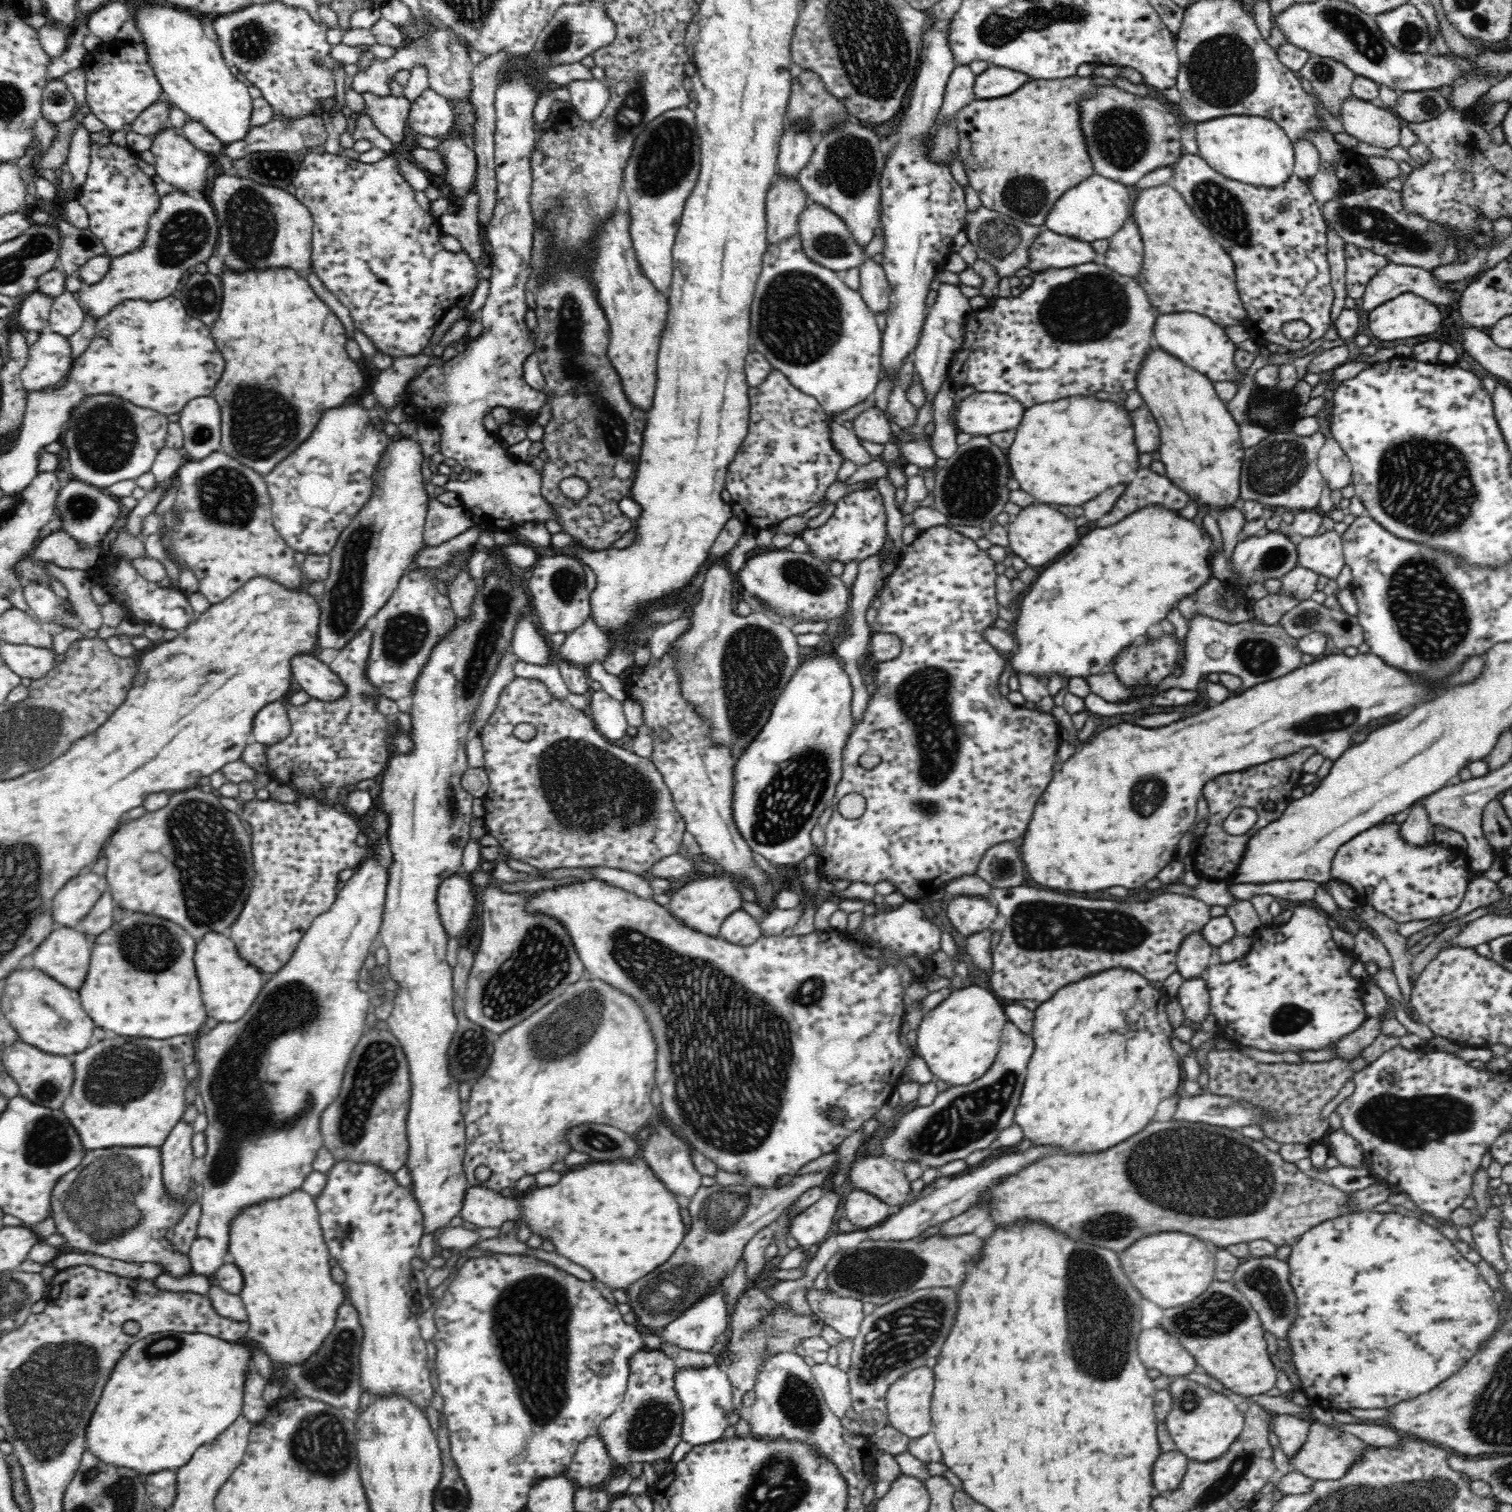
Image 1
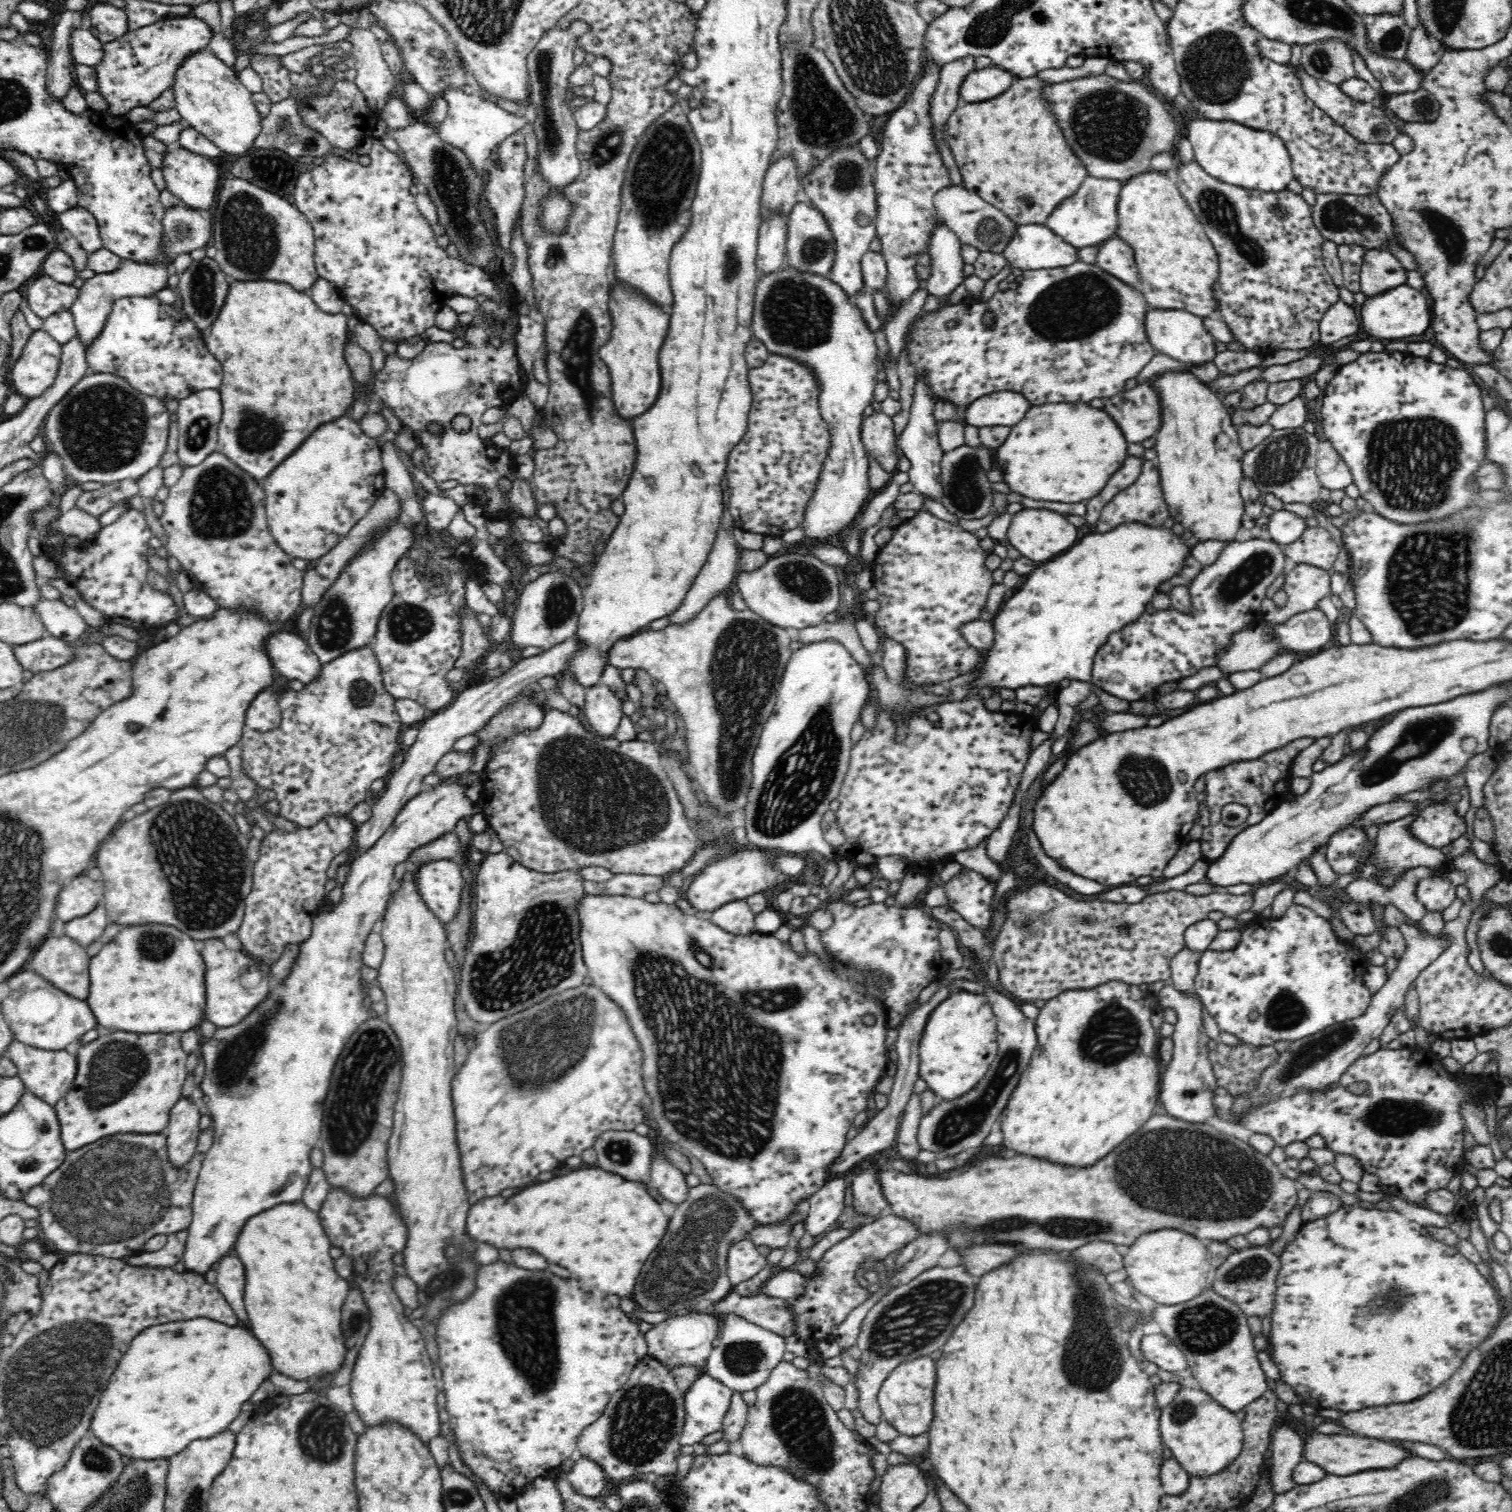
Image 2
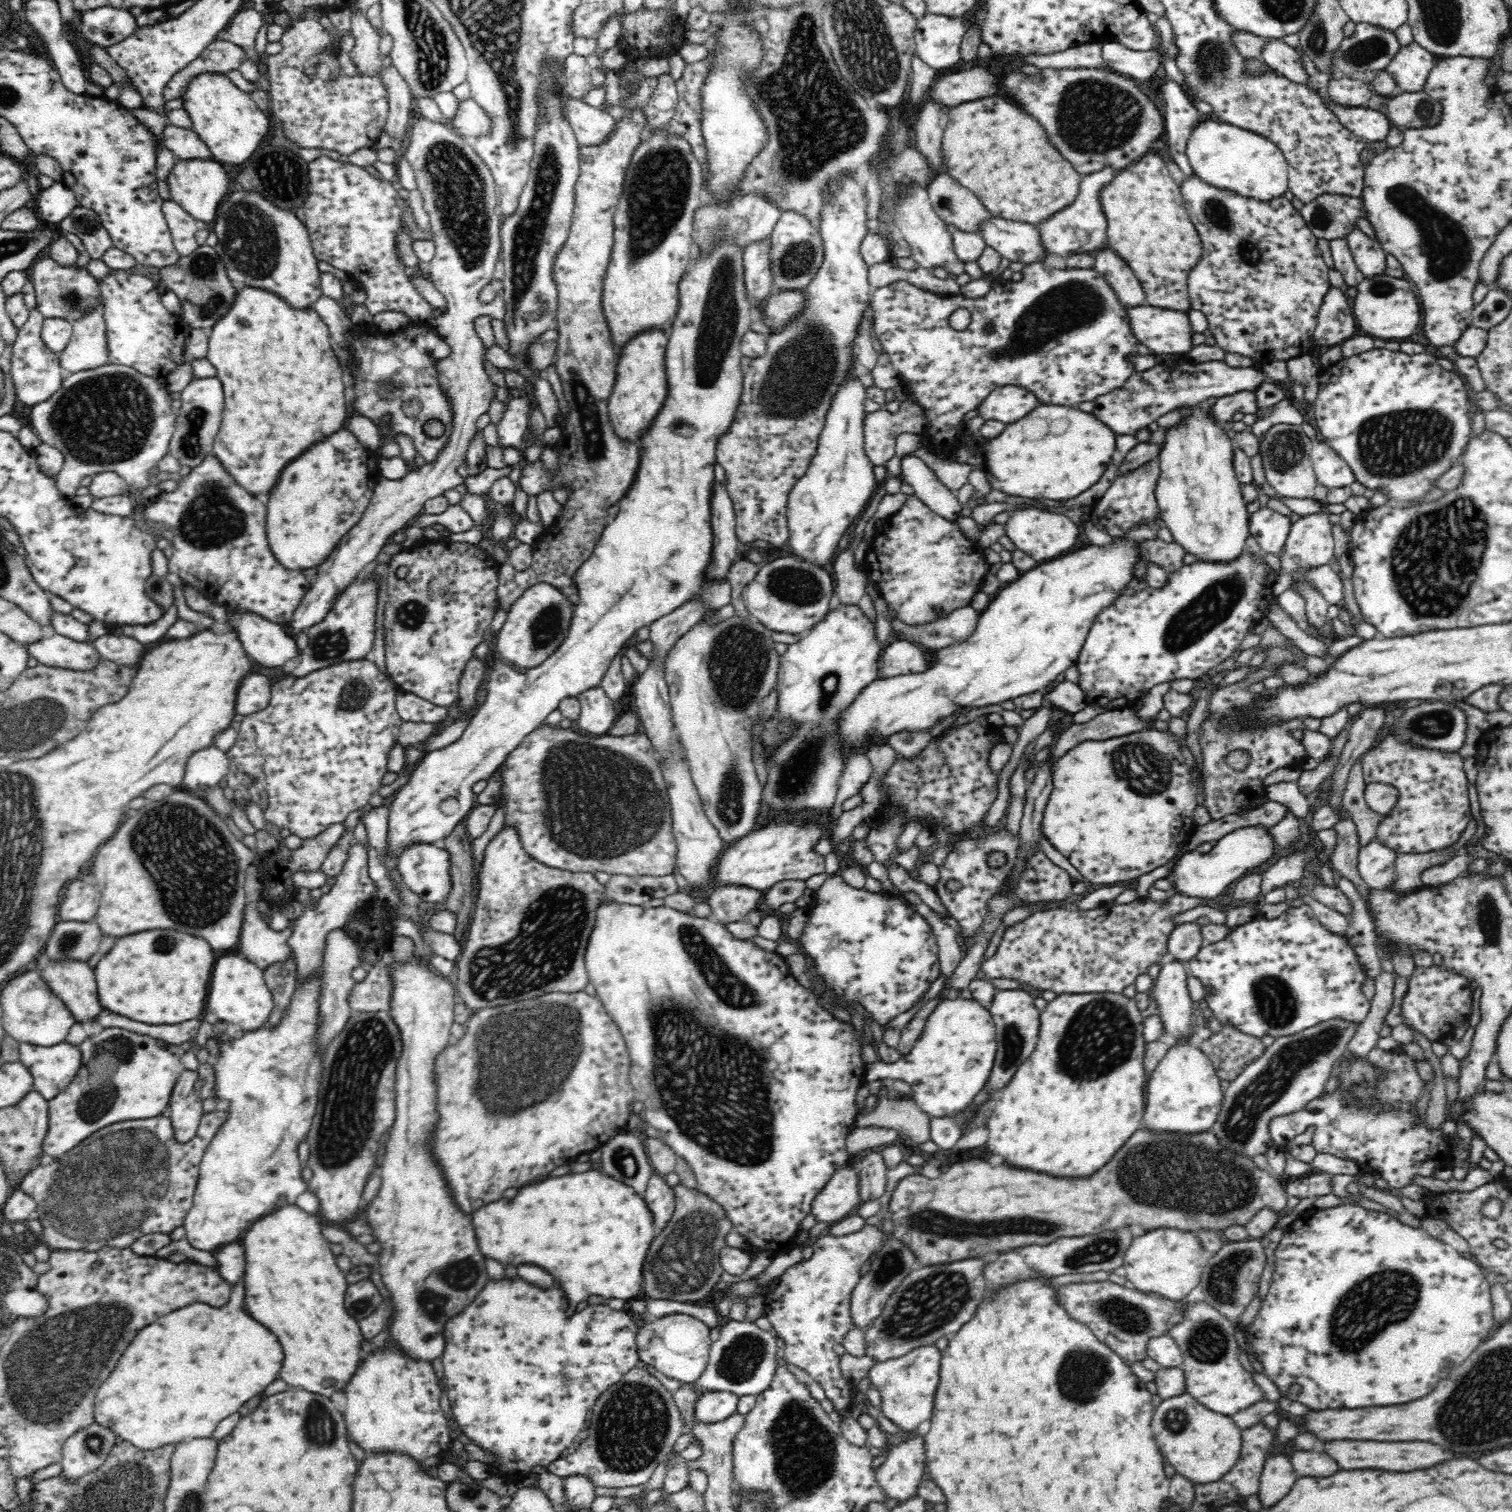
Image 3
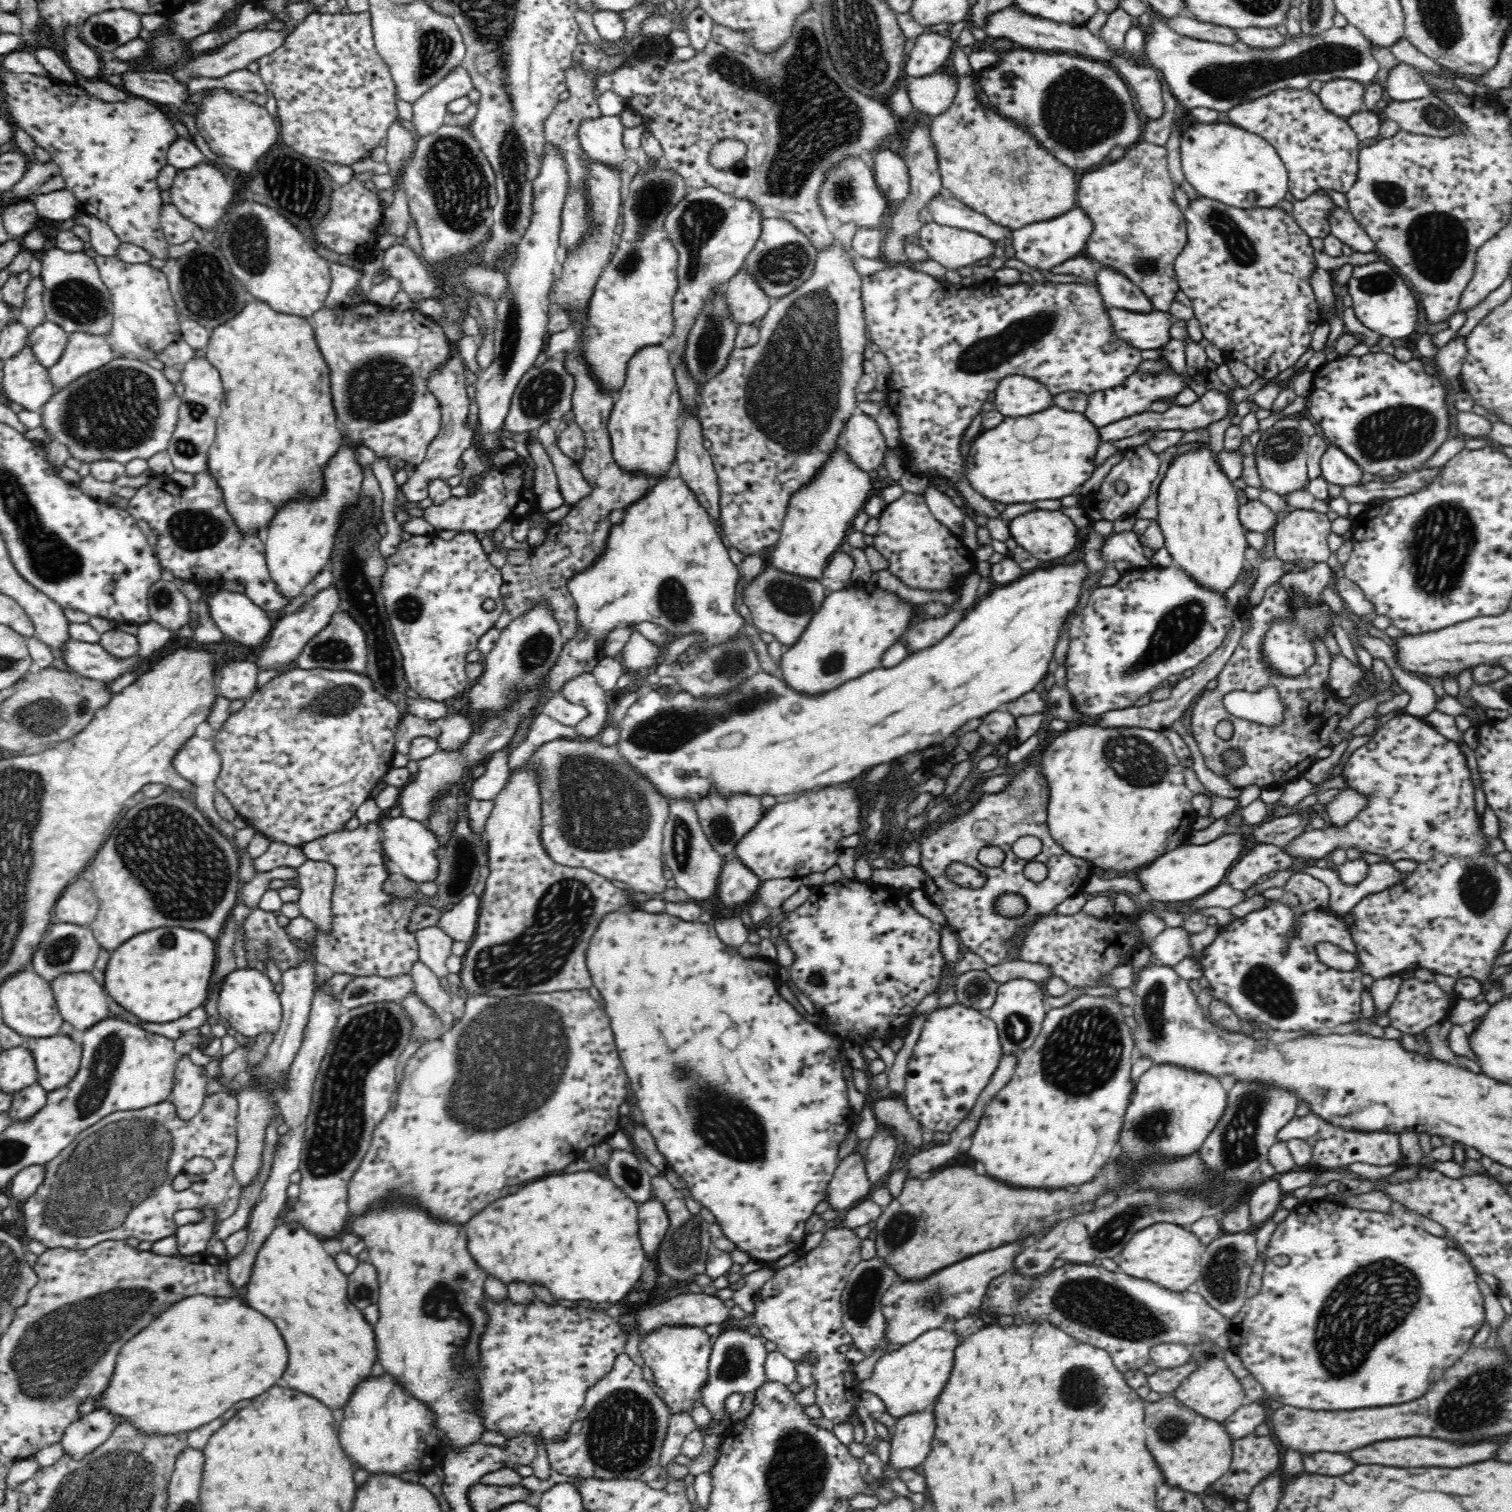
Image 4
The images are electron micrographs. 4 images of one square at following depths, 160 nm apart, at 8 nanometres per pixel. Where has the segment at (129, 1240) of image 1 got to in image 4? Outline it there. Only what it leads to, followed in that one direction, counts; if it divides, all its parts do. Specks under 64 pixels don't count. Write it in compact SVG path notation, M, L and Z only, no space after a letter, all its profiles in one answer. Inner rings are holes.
M224 1091L215 1095L208 1094L201 1109L190 1122L183 1122L177 1116L176 1107L168 1100L144 1110L111 1113L83 1130L56 1158L42 1165L42 1184L23 1202L22 1215L25 1218L27 1240L36 1238L48 1249L69 1250L87 1250L91 1245L107 1240L127 1241L129 1238L138 1238L140 1242L153 1242L175 1234L177 1227L173 1216L178 1210L202 1208L206 1204L218 1205L215 1208L217 1220L230 1218L238 1208L243 1188L233 1169L239 1143L236 1125L240 1114L239 1104L235 1097ZM195 1156L211 1160L213 1170L202 1174L188 1173L184 1164ZM178 1174L187 1175L191 1182L183 1191L176 1191L172 1185Z

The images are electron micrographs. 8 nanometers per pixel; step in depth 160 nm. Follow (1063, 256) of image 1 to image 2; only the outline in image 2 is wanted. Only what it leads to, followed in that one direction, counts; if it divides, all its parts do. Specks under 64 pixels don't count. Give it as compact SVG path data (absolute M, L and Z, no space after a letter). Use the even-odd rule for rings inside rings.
M1045 224L1018 225L1015 237L1004 249L1003 255L1012 267L1023 271L1065 267L1079 261L1078 248L1068 244Z

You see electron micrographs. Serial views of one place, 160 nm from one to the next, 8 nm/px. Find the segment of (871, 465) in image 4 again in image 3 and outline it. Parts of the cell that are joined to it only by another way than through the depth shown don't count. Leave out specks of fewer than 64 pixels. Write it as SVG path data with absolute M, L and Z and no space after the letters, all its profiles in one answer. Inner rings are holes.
M902 401L896 414L886 408L867 413L863 433L865 453L873 466L886 466L895 454L896 439L904 432L920 435L927 426L927 413L915 402Z

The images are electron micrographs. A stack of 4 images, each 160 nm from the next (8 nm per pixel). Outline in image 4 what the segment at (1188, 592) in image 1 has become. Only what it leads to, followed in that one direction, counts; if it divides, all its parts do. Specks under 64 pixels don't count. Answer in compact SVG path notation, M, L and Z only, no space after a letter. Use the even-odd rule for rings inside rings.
M1076 562L1076 564L1066 564L1066 566L1054 566L1048 570L1036 570L1036 572L1025 572L1018 581L1003 585L1002 587L993 588L978 605L968 611L964 618L959 622L958 626L944 638L942 642L938 642L936 646L932 646L926 650L911 652L898 666L894 668L880 668L880 670L871 670L870 674L864 674L862 678L856 678L854 682L846 682L840 688L826 692L818 698L810 698L804 694L796 694L794 689L788 688L783 678L776 678L764 671L758 671L746 681L742 682L741 689L718 697L717 699L696 699L690 693L681 691L674 697L666 699L663 695L665 686L653 686L646 695L637 698L637 701L630 706L626 715L617 724L620 726L620 740L616 744L620 754L636 769L646 775L646 779L656 784L656 788L662 792L662 796L666 798L689 798L697 802L702 796L708 794L710 786L714 786L726 796L734 792L747 792L754 796L764 796L764 794L772 794L779 799L792 797L792 792L800 792L800 790L810 790L814 786L830 786L830 784L840 784L846 780L854 780L860 774L869 771L878 764L896 763L898 758L912 752L912 750L925 750L930 746L937 746L936 742L942 742L948 738L954 730L958 730L962 724L966 724L972 718L982 718L988 713L1002 709L1003 706L1016 698L1024 696L1024 694L1032 692L1042 680L1048 676L1048 666L1052 659L1062 634L1064 634L1065 626L1070 626L1072 618L1070 615L1078 614L1077 606L1081 601L1084 583L1087 582L1090 575L1090 567L1086 562Z

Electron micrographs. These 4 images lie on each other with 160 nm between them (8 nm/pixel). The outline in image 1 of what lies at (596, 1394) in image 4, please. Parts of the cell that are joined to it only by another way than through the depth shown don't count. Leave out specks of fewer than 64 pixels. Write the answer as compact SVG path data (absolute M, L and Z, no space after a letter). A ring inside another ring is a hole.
M641 1348L638 1352L634 1352L630 1357L630 1376L628 1378L626 1392L622 1398L622 1402L617 1406L608 1418L605 1418L601 1425L597 1428L597 1434L604 1441L610 1459L618 1465L628 1465L634 1462L649 1462L664 1459L669 1463L672 1450L682 1442L682 1405L680 1399L674 1390L674 1372L677 1369L673 1358L670 1358L661 1349L652 1350Z

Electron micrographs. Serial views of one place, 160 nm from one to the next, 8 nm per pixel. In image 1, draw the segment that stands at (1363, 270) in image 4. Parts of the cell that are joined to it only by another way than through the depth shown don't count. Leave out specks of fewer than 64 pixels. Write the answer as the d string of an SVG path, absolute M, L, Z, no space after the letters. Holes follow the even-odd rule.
M1408 292L1368 314L1368 328L1376 338L1392 342L1432 334L1440 328L1440 307Z

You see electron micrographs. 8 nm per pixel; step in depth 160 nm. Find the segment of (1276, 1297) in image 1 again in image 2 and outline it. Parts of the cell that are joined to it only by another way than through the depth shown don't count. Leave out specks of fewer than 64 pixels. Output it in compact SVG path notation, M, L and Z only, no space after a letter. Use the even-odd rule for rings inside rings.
M1257 1246L1234 1250L1228 1260L1216 1269L1213 1289L1228 1300L1235 1302L1248 1317L1271 1317L1277 1291L1276 1279L1281 1269L1279 1256L1273 1254L1270 1248Z

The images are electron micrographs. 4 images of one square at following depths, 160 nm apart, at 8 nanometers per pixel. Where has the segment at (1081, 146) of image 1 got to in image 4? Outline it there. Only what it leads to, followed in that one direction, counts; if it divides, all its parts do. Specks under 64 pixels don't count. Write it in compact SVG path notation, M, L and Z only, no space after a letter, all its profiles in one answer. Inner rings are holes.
M958 77L958 94L950 108L941 115L930 118L931 136L936 151L943 189L966 206L980 214L985 214L1002 226L1018 230L1032 224L1056 218L1076 204L1076 174L1066 164L1060 162L1049 152L1036 146L1036 142L1010 118L1006 120L995 110L994 105L986 106L977 96L971 77Z

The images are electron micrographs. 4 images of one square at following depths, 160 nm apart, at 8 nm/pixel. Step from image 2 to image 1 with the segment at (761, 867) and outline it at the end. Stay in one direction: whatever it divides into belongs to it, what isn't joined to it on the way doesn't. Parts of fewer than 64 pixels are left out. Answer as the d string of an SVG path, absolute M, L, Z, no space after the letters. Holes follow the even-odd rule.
M726 874L690 881L670 894L666 909L682 925L699 933L706 933L708 937L720 937L719 932L726 917L742 906L742 897L734 886L740 886L740 881Z

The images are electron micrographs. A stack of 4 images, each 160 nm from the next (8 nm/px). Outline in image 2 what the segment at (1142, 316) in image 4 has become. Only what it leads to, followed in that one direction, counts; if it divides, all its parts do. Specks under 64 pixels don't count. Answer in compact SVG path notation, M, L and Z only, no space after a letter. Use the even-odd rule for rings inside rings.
M1150 308L1146 313L1145 329L1148 340L1157 353L1166 354L1174 360L1183 362L1185 366L1200 366L1213 362L1216 351L1216 340L1206 329L1204 317L1185 310L1160 310Z

